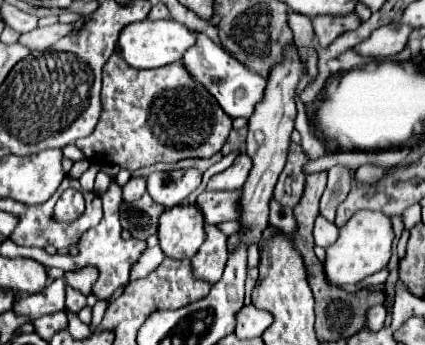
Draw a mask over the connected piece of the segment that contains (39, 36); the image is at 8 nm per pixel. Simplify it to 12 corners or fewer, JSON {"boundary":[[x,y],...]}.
{"boundary":[[62,23],[34,29],[20,37],[22,45],[50,49],[74,25]]}

